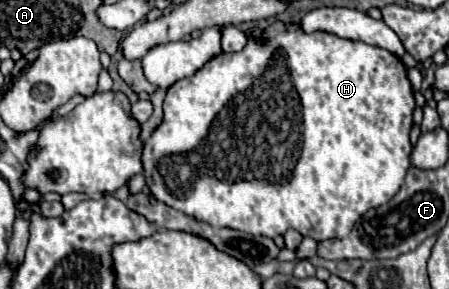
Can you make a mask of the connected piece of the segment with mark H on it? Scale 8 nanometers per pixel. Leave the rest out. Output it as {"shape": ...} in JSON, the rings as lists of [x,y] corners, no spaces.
{"shape":[[[276,21],[274,25],[264,29],[264,43],[256,43],[254,39],[248,39],[244,51],[236,55],[220,53],[214,59],[210,59],[192,77],[180,79],[168,89],[168,95],[164,99],[164,121],[144,143],[144,175],[156,199],[160,199],[162,203],[178,211],[184,211],[186,215],[192,215],[194,219],[210,223],[212,227],[228,227],[228,229],[244,231],[250,235],[264,235],[264,237],[276,237],[276,235],[284,235],[286,229],[296,229],[302,235],[308,235],[316,241],[346,237],[354,227],[354,223],[368,209],[388,203],[400,189],[404,175],[410,169],[412,145],[408,141],[408,133],[412,127],[414,107],[416,103],[414,103],[410,81],[406,77],[406,67],[390,51],[362,41],[342,39],[338,35],[324,33],[324,31],[306,35],[294,25],[284,27],[284,23]]]}

